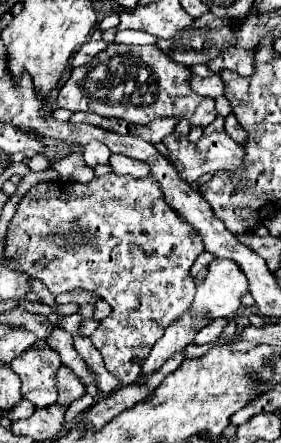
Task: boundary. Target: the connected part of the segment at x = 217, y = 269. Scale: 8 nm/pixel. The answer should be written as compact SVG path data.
M213 260L209 264L207 276L203 280L203 284L197 286L197 294L195 300L191 304L191 310L187 314L183 314L175 324L171 324L171 328L167 328L167 332L163 334L163 340L159 340L159 344L155 344L155 348L151 350L149 358L143 360L143 380L141 384L153 374L157 372L157 368L161 368L173 354L183 352L187 344L193 342L197 330L201 330L203 326L211 324L215 318L235 318L239 314L239 310L243 308L241 298L247 294L247 278L243 276L243 270L239 270L239 266L233 260Z

